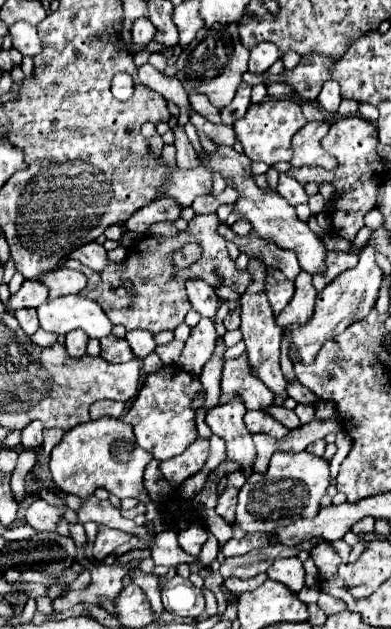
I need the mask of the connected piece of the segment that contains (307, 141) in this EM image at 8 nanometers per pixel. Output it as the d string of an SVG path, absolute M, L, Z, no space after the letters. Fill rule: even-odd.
M307 123L297 135L293 135L291 147L293 147L293 157L291 165L293 167L303 167L303 165L319 165L323 169L335 169L337 161L327 155L321 147L321 139L329 131L327 123Z

